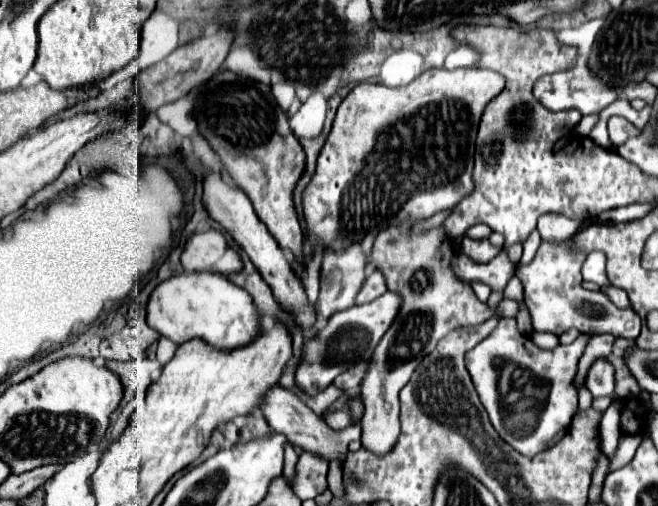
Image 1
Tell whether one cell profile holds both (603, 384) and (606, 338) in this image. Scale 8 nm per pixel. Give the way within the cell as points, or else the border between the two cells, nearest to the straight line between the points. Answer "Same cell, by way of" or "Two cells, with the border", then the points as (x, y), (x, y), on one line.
Two cells, with the border (585, 384), (586, 373), (588, 372), (589, 366), (592, 363), (594, 363), (596, 359), (602, 357), (608, 358)

